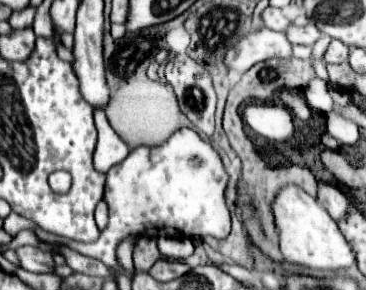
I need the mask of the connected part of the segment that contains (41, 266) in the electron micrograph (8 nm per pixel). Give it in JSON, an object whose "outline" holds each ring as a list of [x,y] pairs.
{"outline":[[[18,247],[16,249],[16,255],[18,255],[18,261],[20,261],[20,267],[26,269],[26,271],[32,271],[32,273],[52,273],[52,255],[36,249],[36,247]]]}

